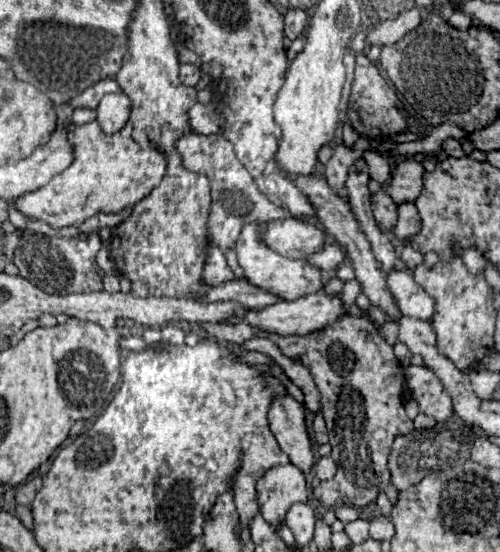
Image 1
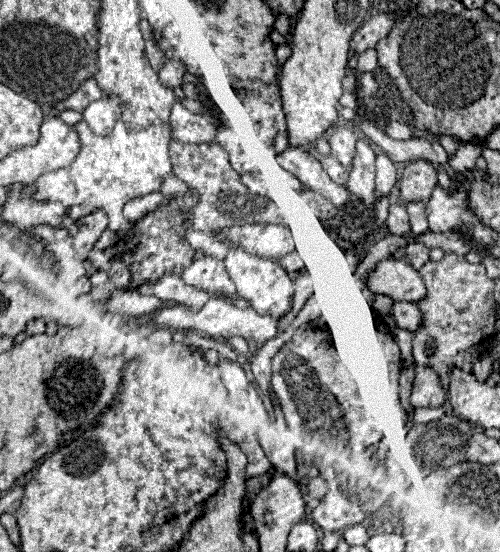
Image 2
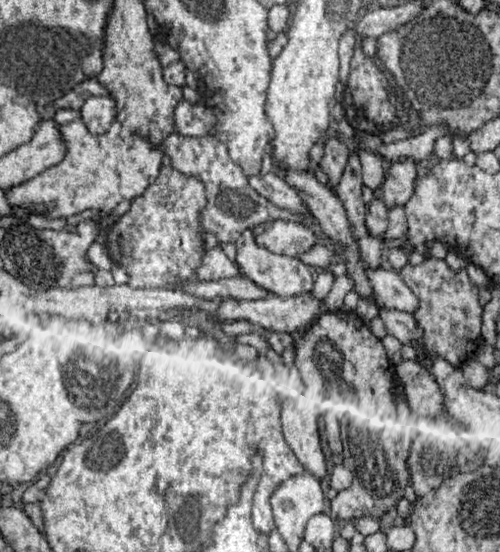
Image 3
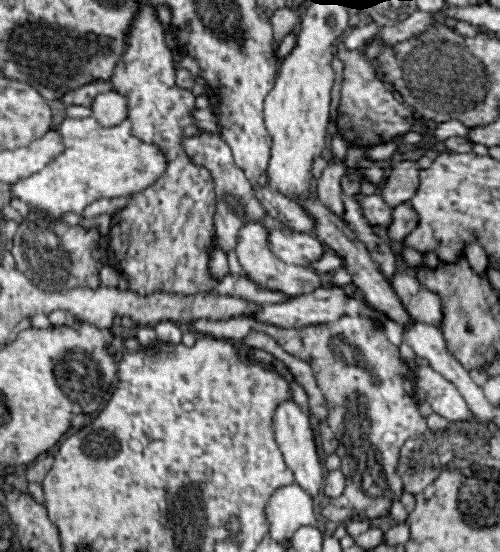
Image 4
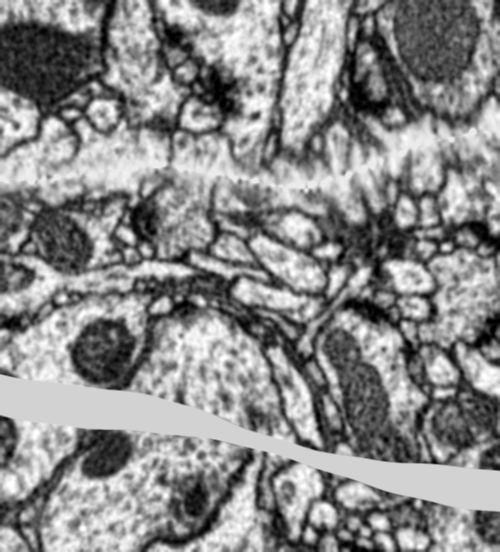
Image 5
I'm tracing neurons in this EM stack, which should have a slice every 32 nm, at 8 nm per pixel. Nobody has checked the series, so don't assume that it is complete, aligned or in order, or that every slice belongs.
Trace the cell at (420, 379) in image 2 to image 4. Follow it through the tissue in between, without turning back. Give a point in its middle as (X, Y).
(447, 401)

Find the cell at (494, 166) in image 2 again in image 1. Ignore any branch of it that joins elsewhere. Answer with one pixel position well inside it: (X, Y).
(499, 160)

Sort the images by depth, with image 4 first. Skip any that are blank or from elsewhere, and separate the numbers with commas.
4, 1, 3, 5, 2

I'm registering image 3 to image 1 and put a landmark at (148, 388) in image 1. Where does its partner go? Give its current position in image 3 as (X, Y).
(163, 387)

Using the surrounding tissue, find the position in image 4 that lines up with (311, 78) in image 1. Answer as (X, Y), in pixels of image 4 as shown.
(299, 82)

